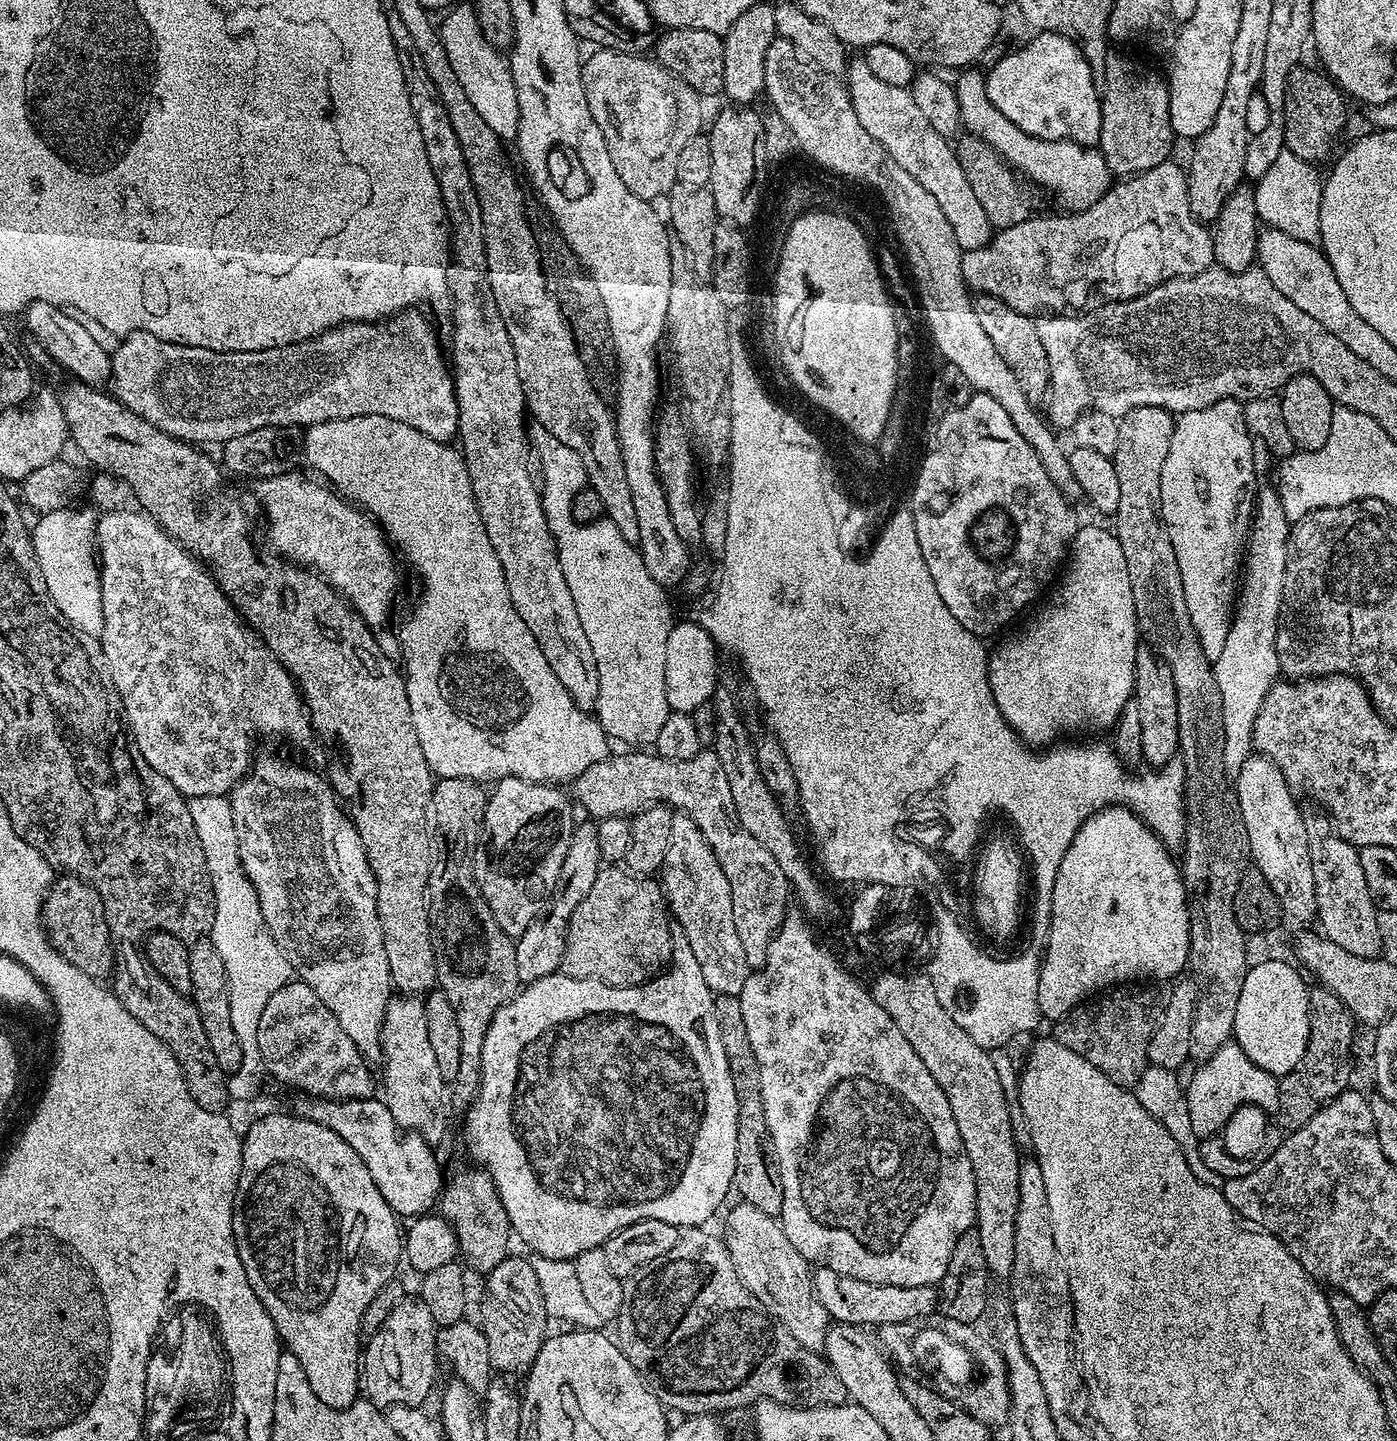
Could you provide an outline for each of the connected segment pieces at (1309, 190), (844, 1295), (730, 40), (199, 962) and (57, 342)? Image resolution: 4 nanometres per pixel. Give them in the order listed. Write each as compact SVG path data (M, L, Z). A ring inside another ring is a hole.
M1285 149L1260 180L1255 181L1255 208L1260 220L1271 228L1290 234L1300 241L1315 243L1321 228L1321 190L1323 179L1317 174L1311 161L1298 158L1292 151Z
M817 1267L812 1273L812 1288L826 1314L837 1324L912 1324L932 1311L935 1313L938 1308L938 1292L931 1284L882 1286L874 1282L862 1282L862 1278L838 1274L838 1270Z
M758 2L730 26L730 30L723 33L725 48L725 66L723 77L725 84L723 95L728 95L733 105L752 106L756 99L764 96L766 82L766 50L778 39L776 23L774 22L774 7L771 3Z
M211 939L195 941L189 947L188 953L192 983L190 999L202 1018L202 1030L206 1030L206 1038L210 1041L210 1050L214 1050L214 1058L218 1061L218 1066L222 1066L226 1074L231 1074L242 1066L242 1045L238 1042L238 1034L234 1034L234 1025L230 1023L230 994L226 966L218 950L214 950Z
M34 301L23 309L24 324L28 327L31 339L46 350L49 359L61 364L68 372L73 372L81 384L104 386L112 380L112 358L109 349L100 345L97 333L79 315L54 306L50 302Z

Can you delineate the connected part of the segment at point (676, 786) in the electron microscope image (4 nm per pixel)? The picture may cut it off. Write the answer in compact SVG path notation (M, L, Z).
M624 750L621 756L616 754L610 754L602 762L596 762L594 766L590 766L582 772L582 774L571 781L570 788L572 788L571 795L576 795L575 803L585 808L590 815L596 816L597 821L605 820L611 816L623 816L627 817L629 814L635 814L651 805L653 802L659 802L661 805L667 806L677 813L694 818L694 822L702 830L702 838L706 838L706 842L710 842L710 850L714 850L714 858L718 858L718 866L722 866L722 874L726 874L726 878L730 882L730 890L732 891L732 901L734 902L734 930L738 930L738 939L742 941L742 954L746 954L746 962L749 969L755 970L761 968L766 962L766 954L768 953L768 947L770 942L774 938L774 934L779 930L780 924L784 921L784 915L790 910L790 889L788 887L788 879L786 874L782 874L782 869L779 868L778 862L774 862L774 857L770 855L766 849L758 843L758 841L745 830L738 822L738 813L734 810L734 802L730 795L730 786L726 779L725 772L722 771L722 762L718 762L718 754L711 750L701 750L694 754L692 758L686 758L685 761L670 761L664 760L663 757L653 754L648 750Z

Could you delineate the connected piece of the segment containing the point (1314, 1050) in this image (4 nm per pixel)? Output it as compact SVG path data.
M1319 986L1313 987L1309 991L1308 1013L1310 1014L1310 1034L1302 1061L1302 1075L1310 1086L1310 1094L1314 1094L1314 1098L1318 1102L1327 1102L1338 1094L1349 1091L1348 1079L1352 1076L1352 1035L1355 1034L1356 1028L1358 1029L1358 1024L1352 1011L1344 1005L1342 998L1338 998L1338 994Z

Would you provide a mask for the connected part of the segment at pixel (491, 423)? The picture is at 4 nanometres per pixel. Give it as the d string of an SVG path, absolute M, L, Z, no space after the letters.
M394 11L388 12L388 21L390 34L394 38L394 50L398 50L398 66L402 66L402 78L406 86L410 110L422 134L426 162L430 162L430 170L434 170L434 178L438 178L438 190L442 190L442 202L450 229L448 265L448 294L450 309L452 308L450 364L454 369L458 402L460 423L458 447L464 454L466 470L470 470L470 486L474 486L478 514L482 514L482 526L486 526L490 546L494 546L494 554L498 554L498 562L502 562L502 570L506 574L506 590L510 590L510 602L514 602L514 610L518 610L518 618L522 618L522 622L526 622L527 628L530 629L530 634L534 634L534 642L538 642L538 650L542 650L546 662L550 662L550 670L554 670L558 682L566 686L566 692L574 698L574 702L582 711L591 713L595 709L598 698L598 662L594 662L594 650L590 650L590 638L586 638L586 630L582 630L582 622L578 622L578 610L574 610L574 598L570 598L570 586L566 582L566 574L562 574L562 562L558 558L556 539L552 537L548 515L544 513L541 485L537 477L536 480L532 477L534 452L532 456L533 445L530 443L530 428L528 432L529 421L526 419L522 378L518 378L518 362L514 362L514 346L510 346L510 334L506 334L506 322L502 322L502 314L498 314L498 306L494 306L494 294L490 291L482 230L482 206L474 190L474 178L470 178L470 166L466 166L466 154L462 154L462 146L458 143L458 136L454 134L454 126L450 126L450 116L446 114L446 106L441 102L434 82L430 82L430 73L422 63L422 54L418 54L418 49L414 47L414 38L411 37L410 30L406 30L402 18L398 18L398 14Z

